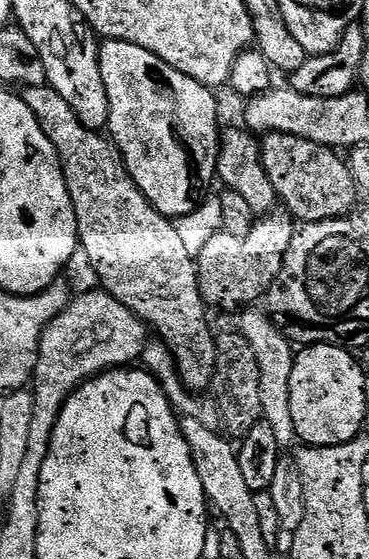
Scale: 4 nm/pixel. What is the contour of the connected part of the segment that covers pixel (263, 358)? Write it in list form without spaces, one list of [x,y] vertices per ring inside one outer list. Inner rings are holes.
[[[247,309],[240,314],[243,316],[239,319],[238,330],[249,341],[249,345],[253,345],[253,353],[257,353],[257,367],[261,369],[263,419],[273,425],[279,447],[287,449],[297,439],[293,427],[293,408],[289,403],[289,377],[293,377],[296,352],[291,351],[292,340],[280,328],[280,332],[275,328],[276,320],[266,310],[255,310],[259,309]]]

